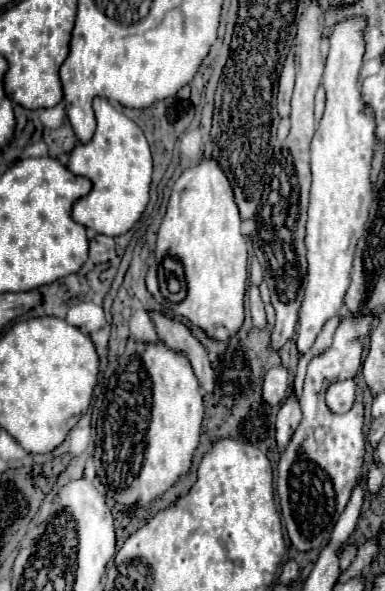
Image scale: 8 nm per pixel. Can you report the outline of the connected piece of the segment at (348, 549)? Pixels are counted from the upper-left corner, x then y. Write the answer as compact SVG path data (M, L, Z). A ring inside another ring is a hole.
M348 543L342 551L340 551L340 570L345 571L354 559L356 559L356 551L358 551L358 547L356 545L352 545L352 543Z

